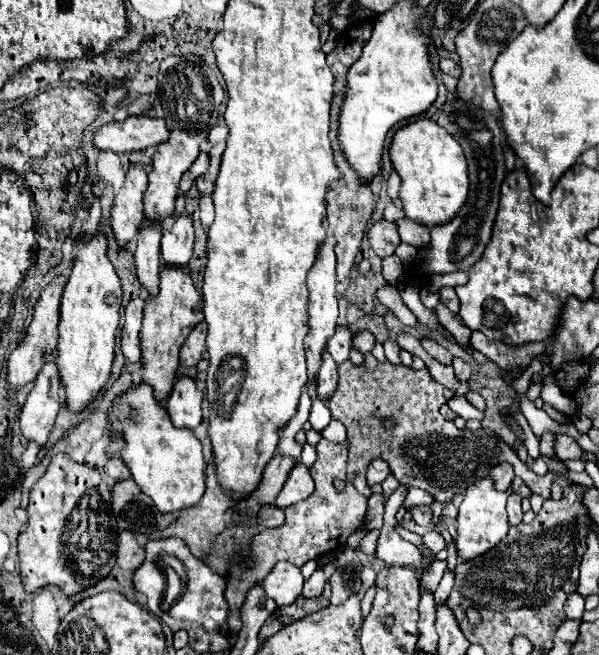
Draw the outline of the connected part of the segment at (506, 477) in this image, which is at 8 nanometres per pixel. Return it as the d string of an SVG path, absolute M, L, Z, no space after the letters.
M498 464L488 472L488 478L494 482L494 488L500 492L506 492L510 488L510 482L514 478L514 470L510 464Z

